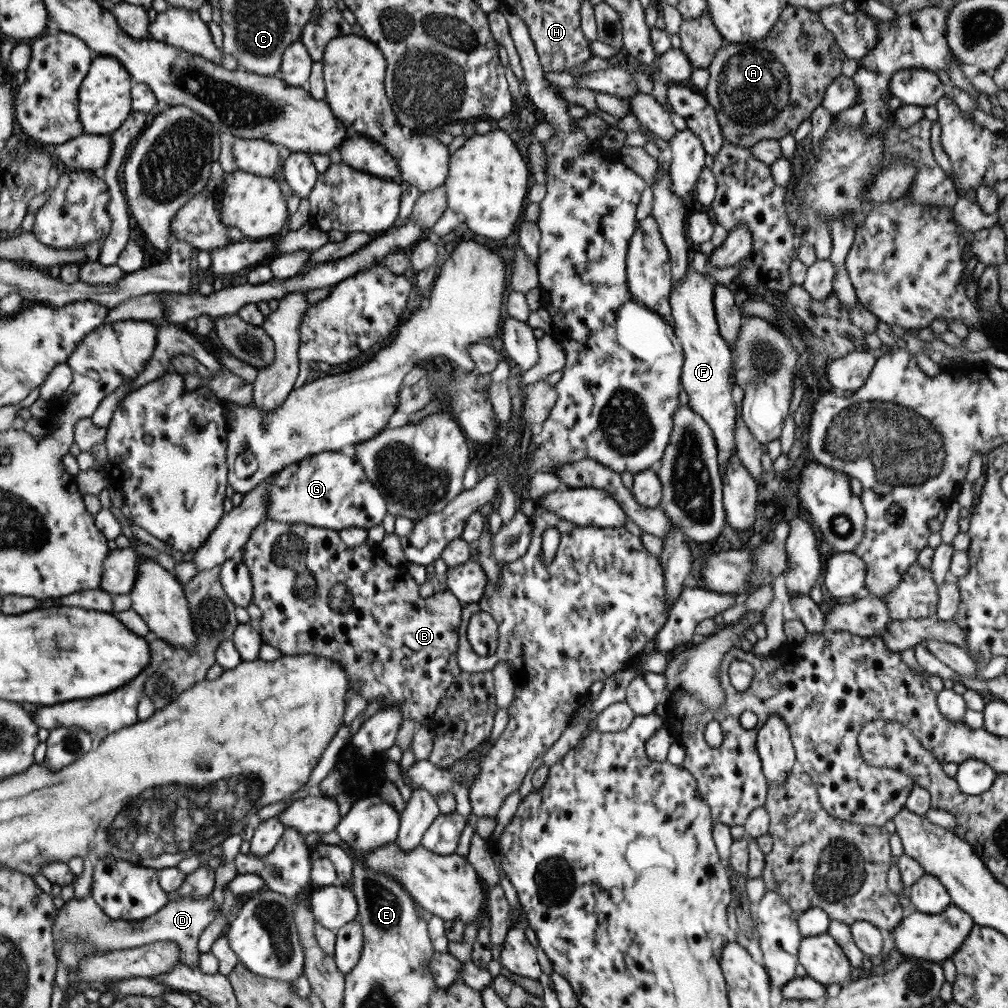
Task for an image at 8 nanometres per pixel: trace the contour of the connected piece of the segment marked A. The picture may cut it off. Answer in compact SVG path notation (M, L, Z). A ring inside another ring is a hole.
M784 5L763 39L754 43L726 42L717 49L707 68L708 82L702 94L714 110L724 140L748 149L763 139L778 141L782 136L793 135L799 123L808 119L813 108L820 105L827 86L841 75L844 59L832 32L822 25L817 13Z

